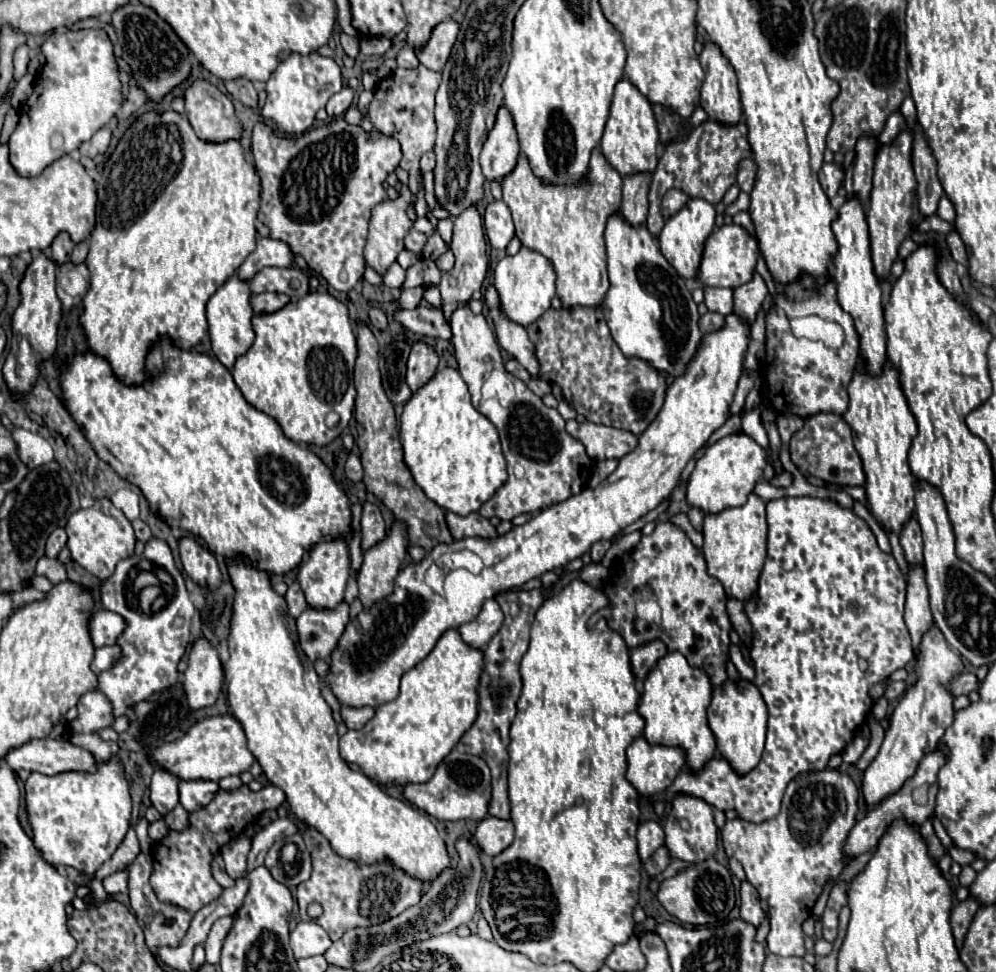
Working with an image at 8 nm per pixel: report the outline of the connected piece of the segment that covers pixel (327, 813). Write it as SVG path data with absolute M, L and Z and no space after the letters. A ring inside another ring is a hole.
M229 559L227 565L231 583L237 591L231 615L231 633L227 641L231 655L225 667L227 699L235 719L241 723L247 735L249 751L259 761L263 773L275 787L283 789L289 811L295 815L295 819L317 829L331 843L339 857L361 865L389 861L409 877L421 883L431 883L437 875L451 867L451 855L439 831L425 813L411 807L409 803L389 797L377 783L373 783L361 771L349 769L349 765L341 759L337 725L329 705L321 697L321 681L313 665L297 649L297 641L293 639L297 631L287 615L285 599L271 589L269 575L251 567L245 559Z

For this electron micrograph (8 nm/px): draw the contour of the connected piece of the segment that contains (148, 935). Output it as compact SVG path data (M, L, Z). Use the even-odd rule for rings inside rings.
M139 855L133 863L127 865L129 869L129 897L131 897L131 909L139 921L139 925L143 923L143 933L145 933L145 943L147 947L151 949L151 953L155 955L159 947L175 947L179 945L179 941L185 937L187 929L189 929L189 923L193 919L193 915L187 911L187 909L181 909L173 903L165 903L165 901L159 901L149 879L153 875L153 857L151 855Z

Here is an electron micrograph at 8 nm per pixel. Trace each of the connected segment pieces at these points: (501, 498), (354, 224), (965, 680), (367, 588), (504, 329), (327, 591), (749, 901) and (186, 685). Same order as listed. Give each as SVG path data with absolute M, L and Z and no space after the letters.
M515 379L515 391L515 411L505 409L501 419L491 419L497 423L495 427L501 437L507 469L513 469L515 463L521 463L525 467L525 477L515 479L515 475L509 471L505 485L497 489L497 493L479 509L479 513L487 519L499 517L503 521L511 521L521 513L535 513L539 509L547 509L553 503L561 503L579 493L593 471L593 461L587 457L585 447L565 431L565 421L559 411L547 407L541 397L537 397L519 379Z
M343 117L331 119L321 127L307 131L301 137L277 137L265 123L253 129L253 161L261 179L261 209L257 219L271 229L271 239L279 239L299 253L307 265L319 273L337 291L349 291L365 273L363 247L367 239L367 225L371 209L387 201L383 181L389 171L395 171L401 161L401 147L395 139L381 133L367 135L359 125L347 125Z
M961 673L949 683L947 689L949 689L951 695L967 695L967 693L975 691L977 687L979 687L979 681L973 673Z
M401 523L393 525L385 541L365 551L363 565L357 575L359 601L363 603L365 611L369 611L373 603L393 593L395 577L399 573L399 567L405 555L407 555L407 541L405 541L405 529Z
M493 285L487 287L485 301L491 307L491 319L495 321L499 345L511 357L515 357L533 379L539 379L539 361L535 357L535 347L533 347L527 331L521 329L521 325L513 325L513 321L505 321L505 317L501 317L501 309L497 309L497 291L493 289Z
M335 539L335 541L329 541L329 543L319 543L309 551L307 559L299 567L297 581L301 585L301 591L303 591L309 607L335 609L343 601L343 593L345 593L349 575L351 575L351 571L349 571L347 543L343 539Z
M749 881L741 883L741 919L755 929L765 921L765 911L759 905L759 893L753 889L753 885L749 885Z
M197 639L183 673L183 691L187 695L189 709L197 711L211 707L221 693L221 683L223 667L215 647L207 639Z

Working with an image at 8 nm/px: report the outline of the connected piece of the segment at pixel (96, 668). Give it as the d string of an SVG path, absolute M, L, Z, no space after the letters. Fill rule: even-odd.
M117 645L95 649L95 657L93 657L93 663L91 663L93 673L101 673L101 671L109 669L113 665L113 661L117 661L117 657L119 657Z

